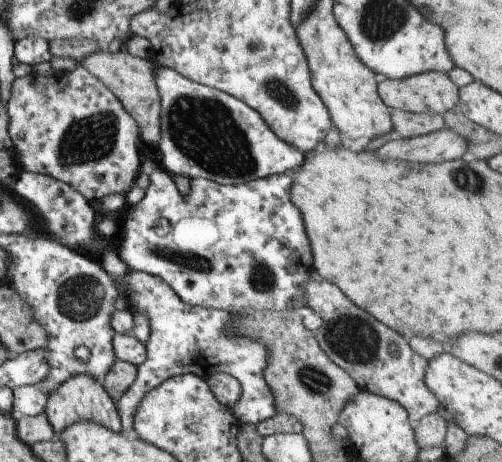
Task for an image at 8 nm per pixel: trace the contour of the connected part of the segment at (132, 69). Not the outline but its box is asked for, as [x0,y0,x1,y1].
[77,49,161,149]

